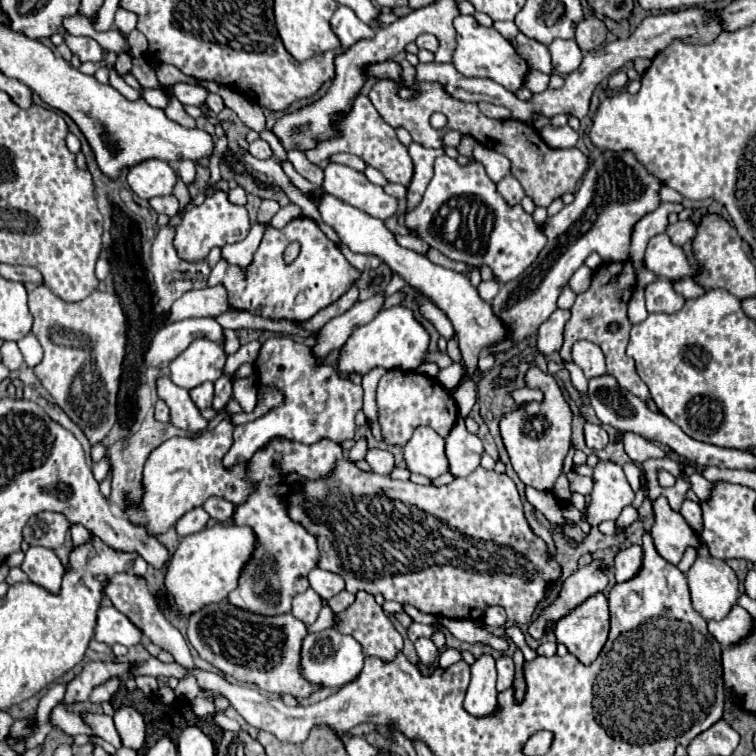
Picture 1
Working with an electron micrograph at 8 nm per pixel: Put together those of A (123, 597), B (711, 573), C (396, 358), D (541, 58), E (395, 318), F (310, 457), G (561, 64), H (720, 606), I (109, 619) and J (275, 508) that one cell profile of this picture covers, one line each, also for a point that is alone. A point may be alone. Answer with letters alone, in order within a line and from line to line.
A
B H
C E
D
F J
G
I

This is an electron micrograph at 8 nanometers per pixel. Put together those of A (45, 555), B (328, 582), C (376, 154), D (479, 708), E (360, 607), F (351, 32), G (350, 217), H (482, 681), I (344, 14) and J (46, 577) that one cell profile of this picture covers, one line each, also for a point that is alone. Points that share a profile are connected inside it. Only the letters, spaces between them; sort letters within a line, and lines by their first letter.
A J
B
C
D H
E
F I
G

